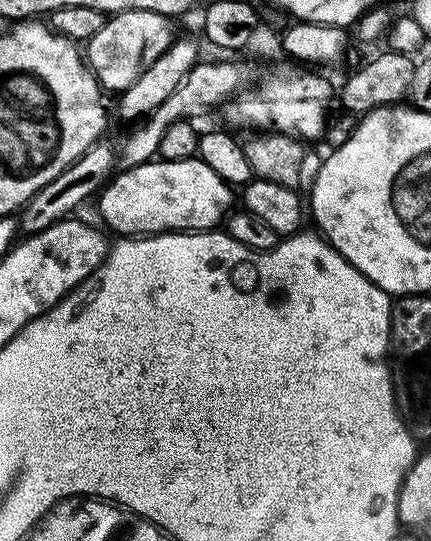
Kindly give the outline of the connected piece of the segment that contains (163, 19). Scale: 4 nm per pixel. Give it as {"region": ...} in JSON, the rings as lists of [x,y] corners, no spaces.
{"region":[[[126,10],[109,15],[102,30],[86,42],[86,58],[89,67],[96,73],[97,79],[109,93],[123,93],[129,88],[162,54],[174,43],[172,36],[173,17],[163,16],[154,10]]]}

